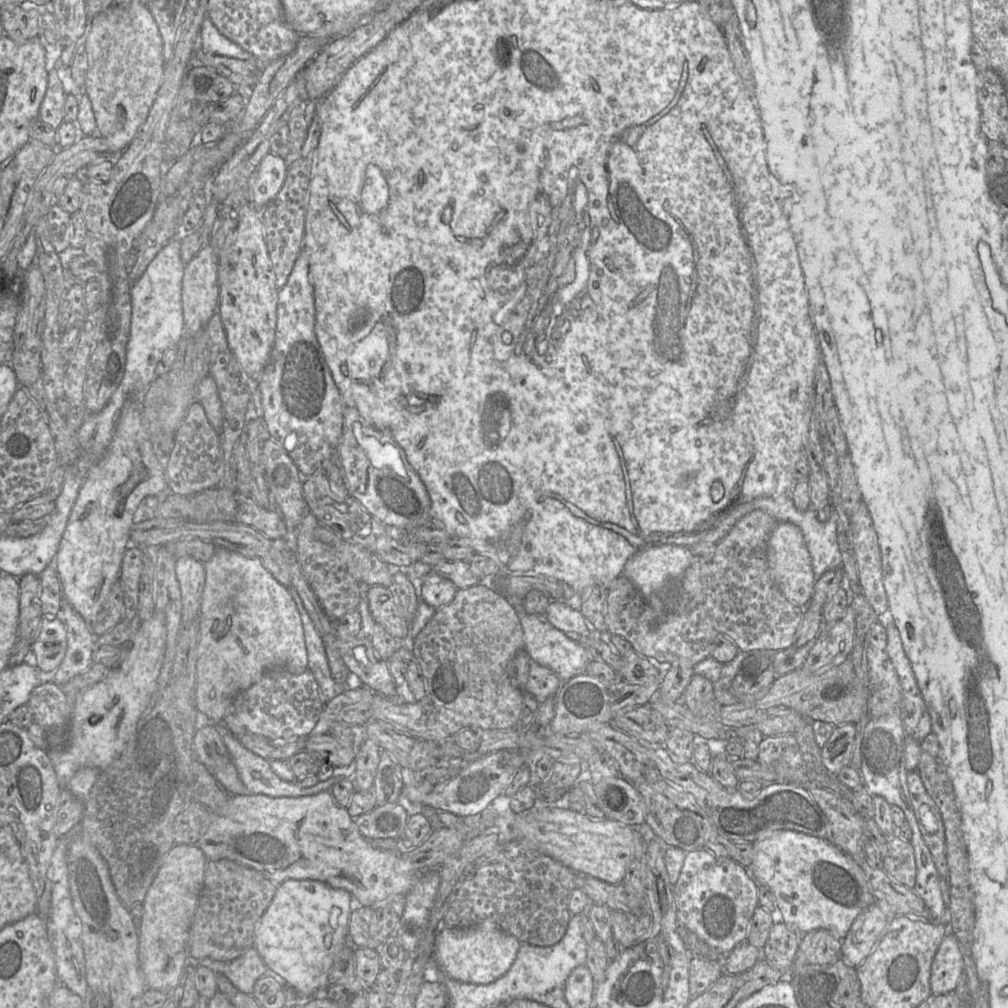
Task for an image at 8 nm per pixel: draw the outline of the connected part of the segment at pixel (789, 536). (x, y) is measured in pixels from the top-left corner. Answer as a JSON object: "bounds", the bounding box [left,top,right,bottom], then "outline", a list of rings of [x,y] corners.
{"bounds":[767,522,816,608],"outline":[[[776,522],[768,539],[767,561],[772,580],[778,590],[793,605],[806,608],[812,597],[816,580],[811,556],[798,526],[790,522]]]}

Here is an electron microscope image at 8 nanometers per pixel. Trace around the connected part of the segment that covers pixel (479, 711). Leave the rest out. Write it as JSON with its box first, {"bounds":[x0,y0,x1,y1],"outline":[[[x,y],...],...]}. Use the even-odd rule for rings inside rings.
{"bounds":[412,580,525,731],"outline":[[[488,580],[458,589],[454,599],[436,609],[431,620],[412,641],[414,660],[425,678],[428,701],[438,710],[463,716],[466,727],[479,731],[508,729],[518,725],[525,690],[515,681],[514,660],[521,649],[524,649],[524,635],[519,616],[506,596],[495,590]]]}

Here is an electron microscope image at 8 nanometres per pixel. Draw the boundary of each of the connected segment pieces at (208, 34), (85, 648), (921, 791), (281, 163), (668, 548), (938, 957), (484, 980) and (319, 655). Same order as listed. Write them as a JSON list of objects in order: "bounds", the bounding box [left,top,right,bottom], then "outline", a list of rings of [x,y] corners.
[{"bounds":[200,16,257,60],"outline":[[[206,16],[200,29],[200,48],[211,54],[237,58],[241,60],[257,59],[240,45],[224,36]]]},{"bounds":[41,600,95,685],"outline":[[[62,600],[64,611],[63,624],[67,635],[65,656],[54,672],[41,672],[41,683],[53,682],[63,685],[73,677],[85,672],[92,662],[92,650],[95,648],[95,634],[90,624],[66,601]]]},{"bounds":[907,771,948,879],"outline":[[[918,771],[908,772],[907,784],[922,838],[931,853],[940,878],[948,879],[945,829],[940,810],[927,793]]]},{"bounds":[248,152,286,209],"outline":[[[269,152],[248,180],[253,205],[259,209],[268,205],[281,190],[286,177],[285,158]]]},{"bounds":[622,544,694,599],"outline":[[[658,544],[643,547],[626,562],[622,575],[628,578],[645,599],[655,597],[677,581],[694,559],[691,549],[675,544]]]},{"bounds":[931,931,964,995],"outline":[[[950,931],[945,935],[934,956],[931,975],[931,994],[943,995],[954,992],[964,970],[962,947]]]},{"bounds":[433,920,521,984],"outline":[[[493,920],[474,926],[441,927],[434,943],[433,958],[448,977],[465,983],[489,984],[505,974],[513,964],[521,942],[503,931]]]},{"bounds":[287,585,336,704],"outline":[[[292,585],[287,587],[293,597],[301,616],[304,629],[305,644],[308,656],[308,669],[313,672],[319,685],[320,696],[324,704],[336,697],[335,681],[332,678],[323,640],[307,614],[302,600]]]}]

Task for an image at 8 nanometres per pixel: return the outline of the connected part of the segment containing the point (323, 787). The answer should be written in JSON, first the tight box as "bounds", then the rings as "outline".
{"bounds":[223,732,344,798],"outline":[[[223,732],[223,741],[231,761],[235,764],[250,794],[262,794],[273,798],[315,795],[330,791],[334,784],[344,778],[344,776],[333,775],[315,786],[300,787],[295,782],[287,782],[279,778],[271,769],[270,761],[245,748],[232,733]]]}

